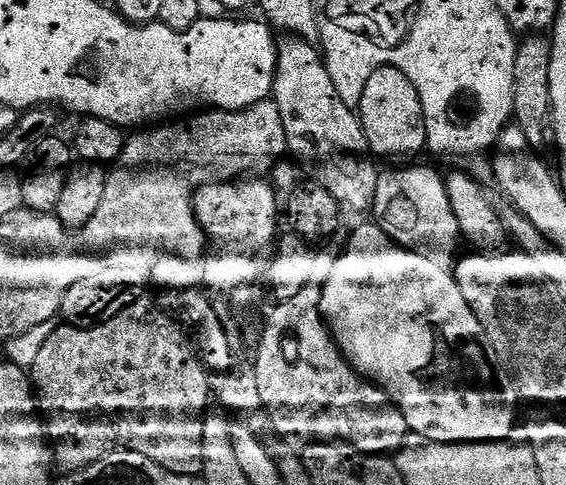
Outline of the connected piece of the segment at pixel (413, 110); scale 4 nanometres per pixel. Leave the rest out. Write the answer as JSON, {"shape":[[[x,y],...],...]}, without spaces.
{"shape":[[[379,68],[369,82],[365,82],[365,94],[357,109],[365,138],[376,157],[388,156],[395,162],[403,162],[406,156],[415,156],[427,147],[427,127],[423,103],[417,94],[417,86],[409,82],[407,75],[399,68]]]}

